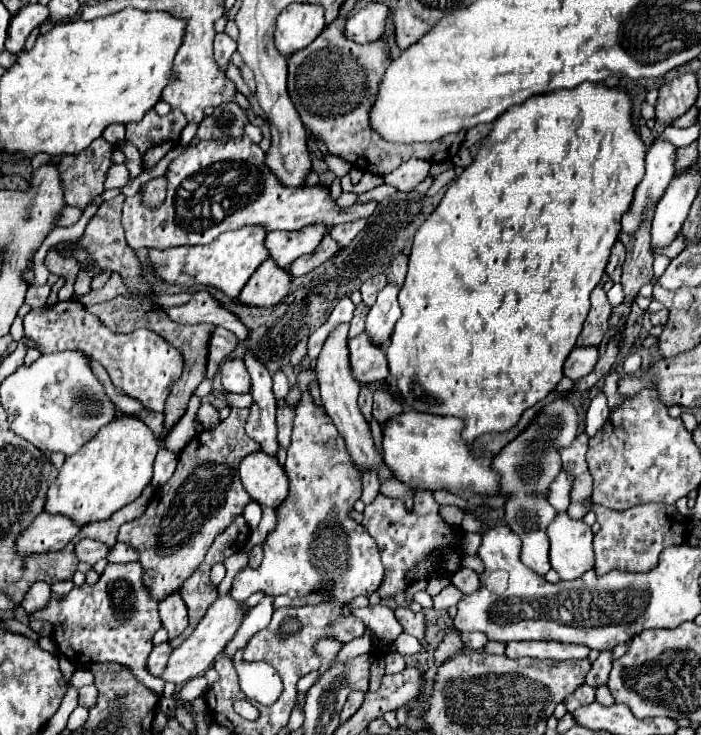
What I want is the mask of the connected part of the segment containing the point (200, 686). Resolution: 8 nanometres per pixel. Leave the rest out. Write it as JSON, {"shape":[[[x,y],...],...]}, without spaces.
{"shape":[[[197,676],[182,687],[177,697],[183,702],[191,702],[195,700],[195,698],[202,697],[207,690],[207,687],[208,682],[206,678]]]}

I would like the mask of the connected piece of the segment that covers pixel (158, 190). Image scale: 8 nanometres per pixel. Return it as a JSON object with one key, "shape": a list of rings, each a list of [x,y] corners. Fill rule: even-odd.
{"shape":[[[165,175],[152,179],[143,186],[143,204],[152,208],[162,205],[166,197],[167,180]]]}

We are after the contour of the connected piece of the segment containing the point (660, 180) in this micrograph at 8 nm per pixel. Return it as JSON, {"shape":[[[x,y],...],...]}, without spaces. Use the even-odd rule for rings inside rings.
{"shape":[[[657,140],[653,148],[647,152],[645,178],[635,188],[635,198],[625,216],[621,218],[621,230],[625,234],[635,234],[637,228],[641,228],[641,220],[645,220],[647,208],[659,204],[661,196],[665,194],[665,188],[675,176],[673,156],[675,146],[665,140]]]}

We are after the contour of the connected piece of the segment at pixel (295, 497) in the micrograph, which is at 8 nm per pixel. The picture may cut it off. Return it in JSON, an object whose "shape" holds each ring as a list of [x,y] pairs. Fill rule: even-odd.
{"shape":[[[313,368],[301,370],[297,374],[301,400],[295,406],[293,436],[291,436],[291,444],[287,448],[287,460],[285,460],[285,472],[291,482],[289,496],[277,508],[275,530],[269,532],[265,538],[265,544],[263,544],[265,558],[263,558],[261,566],[257,569],[247,566],[233,580],[231,592],[233,592],[233,598],[239,602],[247,600],[253,592],[259,592],[259,590],[265,594],[271,594],[271,596],[285,594],[289,598],[301,598],[301,600],[313,592],[321,592],[321,594],[331,596],[331,602],[337,608],[343,608],[349,602],[353,602],[357,596],[371,596],[383,580],[383,566],[381,566],[381,558],[379,558],[375,540],[369,536],[369,532],[365,528],[361,528],[349,516],[349,512],[353,510],[353,504],[361,498],[361,476],[355,470],[355,466],[345,450],[343,438],[339,436],[337,428],[329,420],[327,412],[313,402],[309,384],[313,380],[317,380],[315,374],[317,372]]]}

